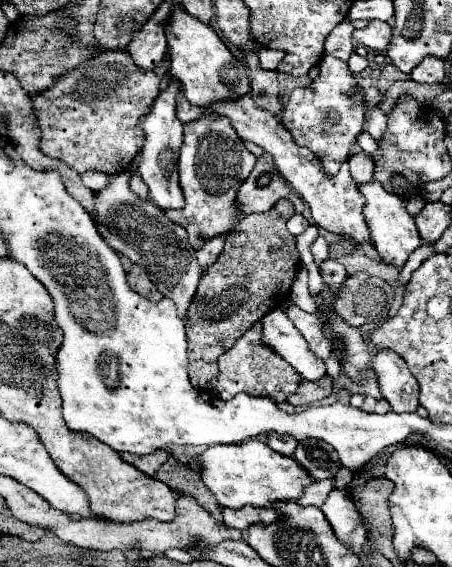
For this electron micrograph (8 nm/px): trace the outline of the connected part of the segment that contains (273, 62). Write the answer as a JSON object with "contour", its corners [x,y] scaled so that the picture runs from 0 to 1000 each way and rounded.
{"contour":[[[580,85],[580,88],[571,92],[571,102],[575,102],[580,120],[588,120],[588,123],[611,123],[611,116],[615,116],[619,106],[624,106],[624,92],[619,92],[619,88],[597,88],[597,85]]]}

